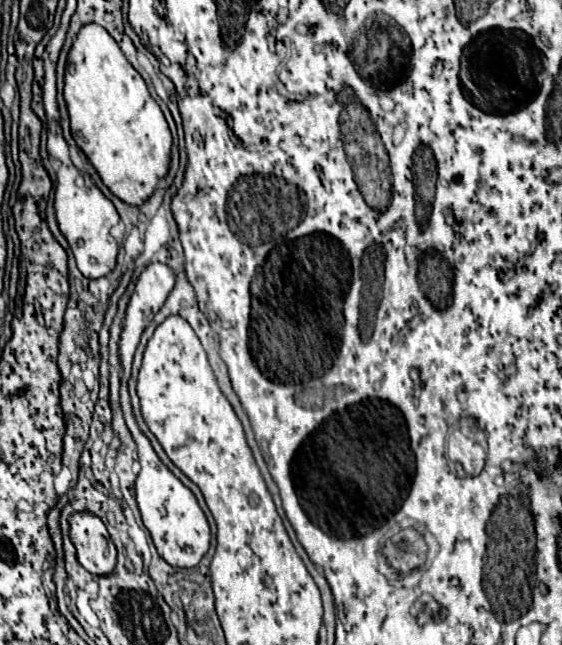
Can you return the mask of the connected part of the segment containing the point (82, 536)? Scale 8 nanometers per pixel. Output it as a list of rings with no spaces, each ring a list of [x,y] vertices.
[[[75,513],[69,523],[79,563],[93,575],[111,575],[117,551],[103,521],[91,513]]]

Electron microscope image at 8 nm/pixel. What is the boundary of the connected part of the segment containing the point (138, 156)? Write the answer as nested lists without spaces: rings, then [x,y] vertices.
[[[87,25],[81,29],[71,53],[69,53],[69,67],[65,73],[65,101],[71,119],[71,133],[75,143],[87,155],[95,171],[99,173],[103,185],[119,197],[127,205],[143,205],[155,191],[157,183],[167,175],[171,165],[171,131],[163,117],[161,107],[149,95],[149,89],[143,77],[131,67],[131,63],[123,57],[115,39],[99,25]]]

